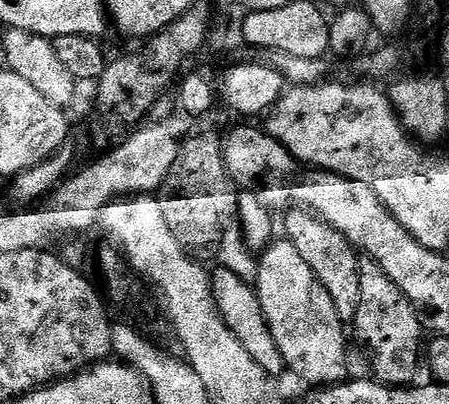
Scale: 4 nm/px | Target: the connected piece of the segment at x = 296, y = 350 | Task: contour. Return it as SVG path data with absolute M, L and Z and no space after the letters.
M274 241L260 252L255 290L261 302L271 337L275 337L275 345L279 345L279 353L283 353L283 361L290 372L294 371L299 378L313 383L309 385L344 383L350 378L349 351L345 348L346 324L341 322L327 289L323 289L323 285L315 277L315 273L311 273L307 261L303 261L303 257L299 257L295 245L291 245L288 241Z

